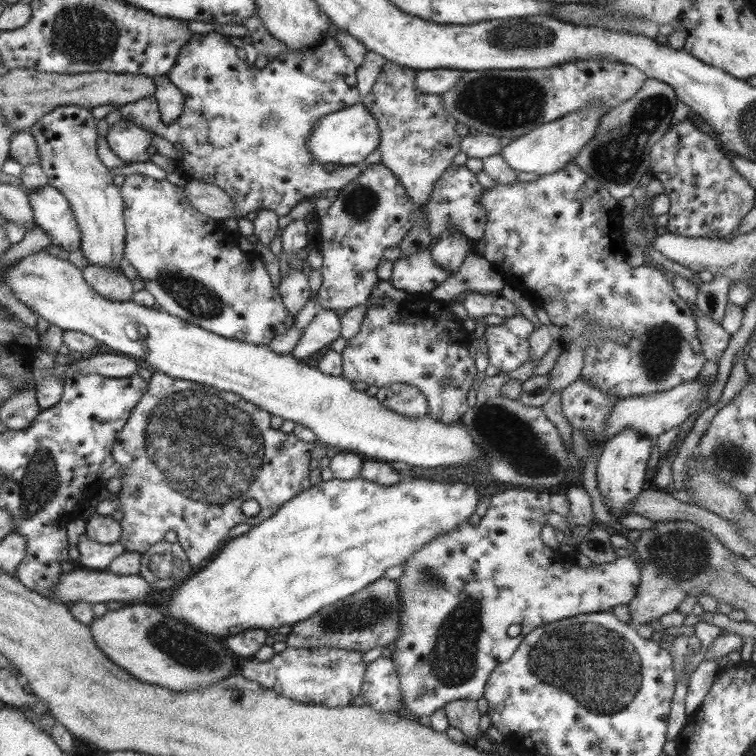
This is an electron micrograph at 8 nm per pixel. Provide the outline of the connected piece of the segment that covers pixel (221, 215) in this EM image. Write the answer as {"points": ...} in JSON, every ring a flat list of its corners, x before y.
{"points":[[187,180,183,190,195,212,201,212,203,216,217,222,223,222,227,218,235,220,235,206,231,202,231,196,227,196,219,186,201,180]]}

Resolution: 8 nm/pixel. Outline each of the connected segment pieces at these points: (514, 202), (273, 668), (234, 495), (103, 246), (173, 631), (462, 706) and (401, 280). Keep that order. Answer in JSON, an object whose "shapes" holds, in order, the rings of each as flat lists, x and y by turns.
{"shapes":[[[567,164,555,174,543,174,535,182,497,184,481,192,479,206,485,212,485,234,479,240,479,254,491,262,493,270,517,292,533,300,541,312,551,320,551,326,561,328,563,342,573,342,587,328,601,326,605,330,619,330,629,338,627,344,597,340,583,352,583,370,579,378,589,380,609,396,631,398,649,396,671,390,683,382,693,382,703,370,705,356,697,340,697,324,693,312,687,308,661,268,649,264,629,268,625,264,627,250,623,240,623,214,619,202,589,178,577,164]],[[285,648,281,654,275,654,267,662,251,660,241,668,241,676,249,678,263,688,277,692,281,698,289,698,295,704,313,704,313,706,327,706,327,708,341,708,349,706,353,698,361,694,365,686,365,670,367,664,361,662,361,652,355,650,341,650,341,648]],[[153,372,149,390,133,408,127,426,117,434,111,452,113,460,123,466,117,510,123,512,123,536,119,542,125,552,143,554,151,546,163,542,167,530,173,530,177,534,177,544,181,544,189,564,195,568,209,558,235,524,251,522,251,518,241,514,241,502,253,498,261,506,261,512,253,518,253,526,257,526,271,518,285,502,291,502,297,494,305,494,305,490,309,490,309,452,315,444,299,440,293,432,283,434,281,430,273,430,269,418,269,412,245,402,237,394]],[[57,106,53,108,53,112,45,114,35,126,29,128,31,136,35,138,37,150,39,150,39,166,43,168,47,180,47,186,53,186,55,190,59,190,67,200,69,200,69,208,73,208,73,216,77,216,77,226,81,228,81,254,83,258,89,262,89,266,99,266,103,270,109,272,121,272,119,268,119,258,123,254,123,210,125,206,121,206,121,196,117,186,113,186,111,182,111,174,107,168,101,166,99,158,97,158,97,128,95,128,95,120,89,114,89,108,79,108,79,106]],[[129,604,121,610,107,610,107,614,101,618,93,618,89,630,97,648,119,668,141,680,141,684,145,682,161,686,171,692,187,692,213,686,219,682,219,678,229,678,235,666,233,658,225,648,221,648,219,642,209,640,193,626,181,624,175,618,161,614,161,610,151,604]],[[455,700,443,706,445,718,449,722,451,728,457,728,461,732,461,736,465,738,465,742,477,742,481,738,479,732,479,710,477,710,477,702,473,700]],[[431,250,393,262,389,284,409,298,403,302,387,298,379,306,365,310,357,336,353,336,341,352,341,378,349,382,365,382,367,386,377,386,379,390,395,382,415,386,427,400,429,418,435,418,441,424,459,422,469,410,465,400,477,374,475,360,469,356,469,332,461,326,463,320,459,320,451,310,453,302,461,302,465,294,453,296,445,302,435,300,427,308,419,308,413,302,413,296,433,292,439,284,451,278,451,274,453,272,445,272,443,268,435,266]]]}

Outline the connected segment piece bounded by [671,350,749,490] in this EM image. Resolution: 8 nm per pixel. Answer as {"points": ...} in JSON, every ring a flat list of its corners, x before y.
{"points":[[737,350,735,356,733,356,733,368,731,368,731,374,729,374,729,380,725,384,725,390,723,390,723,396,719,400,717,406,709,406,707,412,699,414,695,418,695,422,691,424,691,430,687,432,687,436,683,438,681,446,677,448,677,454,671,462,671,478,673,478,673,490,681,490,683,488,683,482,685,482,685,462,689,460,689,456,693,456,697,452,697,444,701,440,701,436,705,436,713,416,717,416,717,412,727,406,735,396,739,396,739,392,747,386,749,382,749,374,747,374,747,366,745,366,745,360,741,358,743,352]]}

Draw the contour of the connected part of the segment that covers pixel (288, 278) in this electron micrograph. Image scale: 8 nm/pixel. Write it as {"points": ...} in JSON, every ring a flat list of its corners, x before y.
{"points":[[289,270,281,282,279,282,279,292,281,298,285,300,285,308,293,314,293,320,297,312,307,304,307,300,313,296,309,290,309,276,307,270]]}

